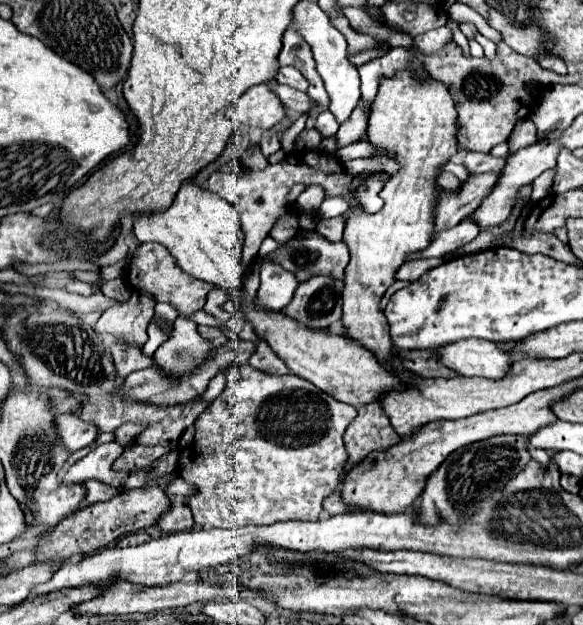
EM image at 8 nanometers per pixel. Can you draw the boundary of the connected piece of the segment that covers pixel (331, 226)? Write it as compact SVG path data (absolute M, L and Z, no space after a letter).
M334 217L332 223L318 223L316 231L326 237L328 241L340 241L342 239L342 231L344 231L344 221L342 217Z

